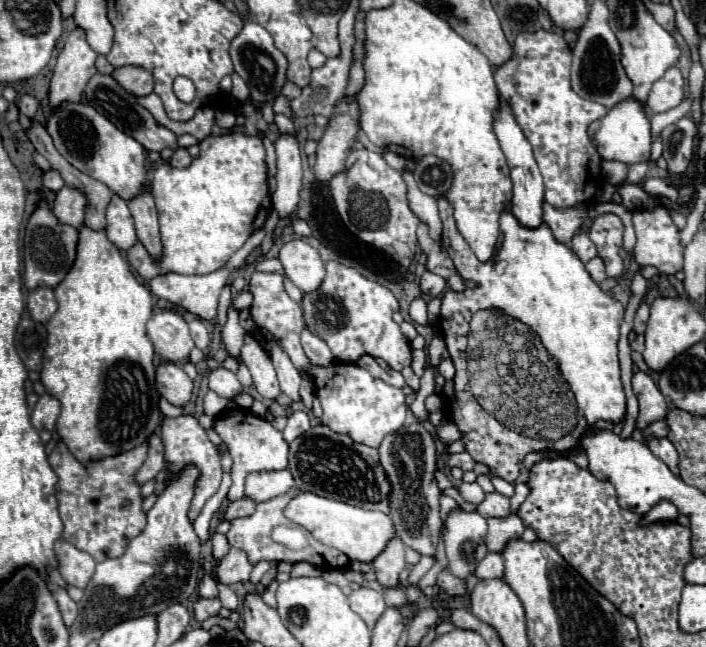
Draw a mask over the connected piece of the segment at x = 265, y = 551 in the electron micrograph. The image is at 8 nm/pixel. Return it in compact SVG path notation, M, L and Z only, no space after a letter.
M294 486L294 488L290 488L286 494L282 494L282 496L276 496L276 498L272 498L272 500L260 502L260 504L256 506L256 512L254 512L252 516L232 520L232 526L230 526L228 534L226 534L230 546L244 550L244 552L248 554L248 560L250 560L252 564L258 564L260 560L272 562L272 568L270 568L270 570L262 576L262 580L260 580L262 586L268 586L268 584L276 578L276 572L278 572L278 570L276 570L276 564L278 564L278 562L288 562L288 564L308 562L308 564L312 564L312 566L316 566L316 568L320 568L320 570L334 570L334 568L340 568L342 564L344 564L344 566L350 564L350 558L348 558L348 556L342 558L342 554L340 554L338 550L328 548L328 546L324 546L324 544L316 542L314 538L310 538L310 544L308 544L307 539L310 535L305 535L306 532L303 527L294 522L290 522L290 520L282 514L282 510L278 510L278 508L286 508L286 504L288 504L294 496L298 496L298 494L300 494L300 488Z

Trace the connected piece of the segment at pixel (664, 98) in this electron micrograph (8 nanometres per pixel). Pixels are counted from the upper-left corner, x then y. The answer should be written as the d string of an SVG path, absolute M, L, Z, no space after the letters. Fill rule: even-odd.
M672 66L652 86L646 104L652 112L666 112L666 110L670 110L682 102L684 92L686 92L684 88L686 88L686 80L684 80L682 72L676 66Z

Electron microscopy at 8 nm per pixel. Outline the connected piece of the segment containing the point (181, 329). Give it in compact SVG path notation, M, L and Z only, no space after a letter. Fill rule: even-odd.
M162 310L148 320L148 338L154 352L168 362L188 360L188 354L194 348L186 320L172 310Z

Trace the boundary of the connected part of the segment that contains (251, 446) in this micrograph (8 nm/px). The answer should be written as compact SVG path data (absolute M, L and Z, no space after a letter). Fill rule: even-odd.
M246 408L226 410L216 418L216 432L228 444L232 454L232 488L228 492L228 500L240 500L244 496L244 480L252 472L260 470L284 470L288 468L288 444L284 442L282 434L264 418L254 416Z

